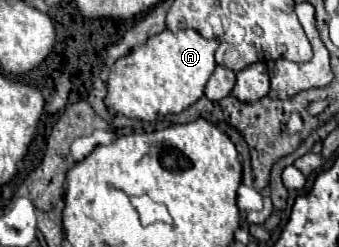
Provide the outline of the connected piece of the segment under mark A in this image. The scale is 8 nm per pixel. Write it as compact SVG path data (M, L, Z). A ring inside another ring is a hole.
M164 30L150 36L146 44L136 46L132 54L114 62L106 82L106 108L142 122L166 114L180 114L204 94L204 86L216 68L214 50L216 42L204 40L196 30L180 30L178 34Z

